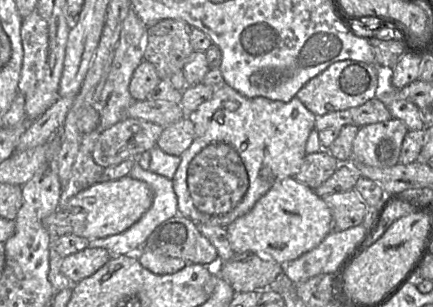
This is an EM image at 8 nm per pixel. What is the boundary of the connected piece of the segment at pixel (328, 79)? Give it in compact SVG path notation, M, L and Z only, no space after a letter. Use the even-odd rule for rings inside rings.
M353 60L337 61L310 79L297 93L296 98L315 116L358 107L380 95L376 64Z

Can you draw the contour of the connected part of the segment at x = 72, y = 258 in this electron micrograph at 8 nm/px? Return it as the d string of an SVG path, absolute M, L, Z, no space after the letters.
M85 248L82 251L70 254L63 258L61 272L76 284L81 280L93 275L112 256L104 248Z

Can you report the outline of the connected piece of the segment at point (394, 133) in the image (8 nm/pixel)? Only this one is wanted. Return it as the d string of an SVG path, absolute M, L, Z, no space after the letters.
M397 118L364 125L352 143L353 159L369 166L388 168L399 163L403 139L409 129Z

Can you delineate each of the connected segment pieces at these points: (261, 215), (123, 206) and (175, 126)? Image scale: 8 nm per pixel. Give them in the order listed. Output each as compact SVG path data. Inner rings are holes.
M286 177L272 186L245 215L227 227L234 253L254 252L284 266L315 248L333 231L332 214L323 199L294 177Z
M127 175L117 180L101 182L80 191L59 210L70 217L72 234L92 240L119 234L136 223L151 207L153 192L148 184Z
M192 114L165 126L156 147L167 154L181 156L189 148L195 136Z

